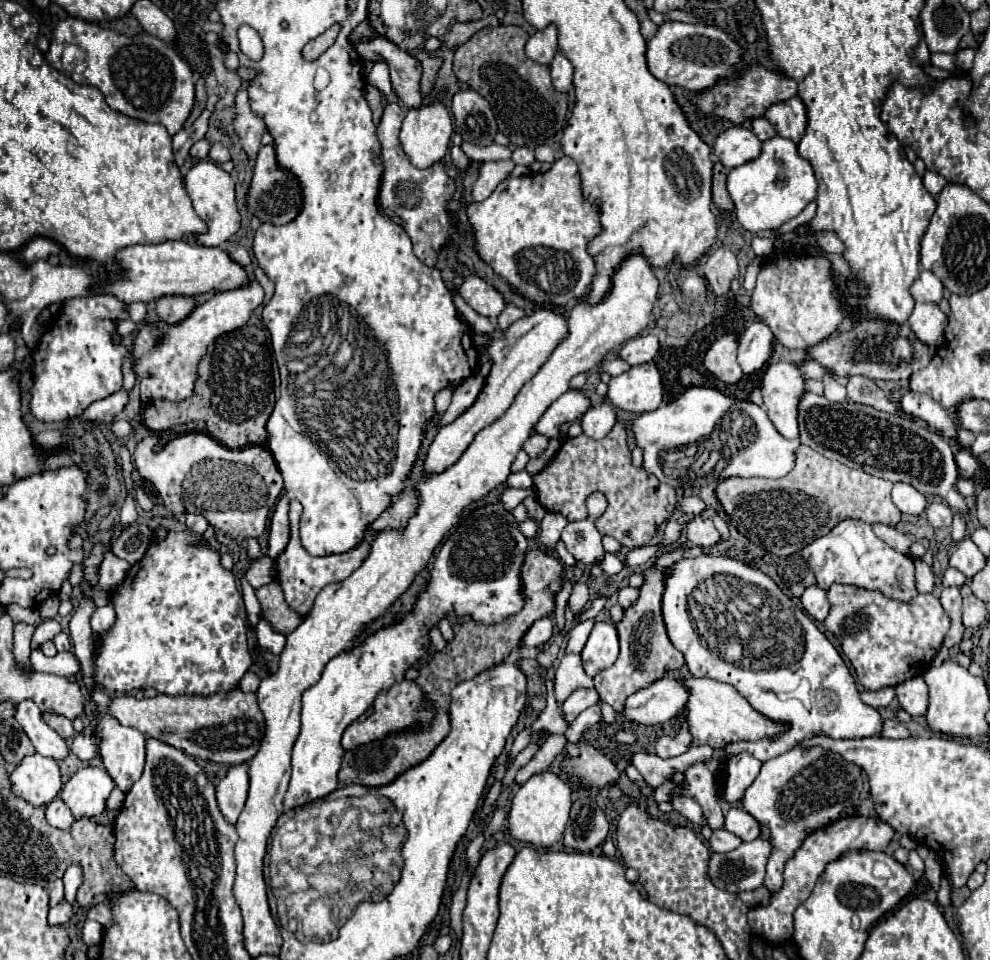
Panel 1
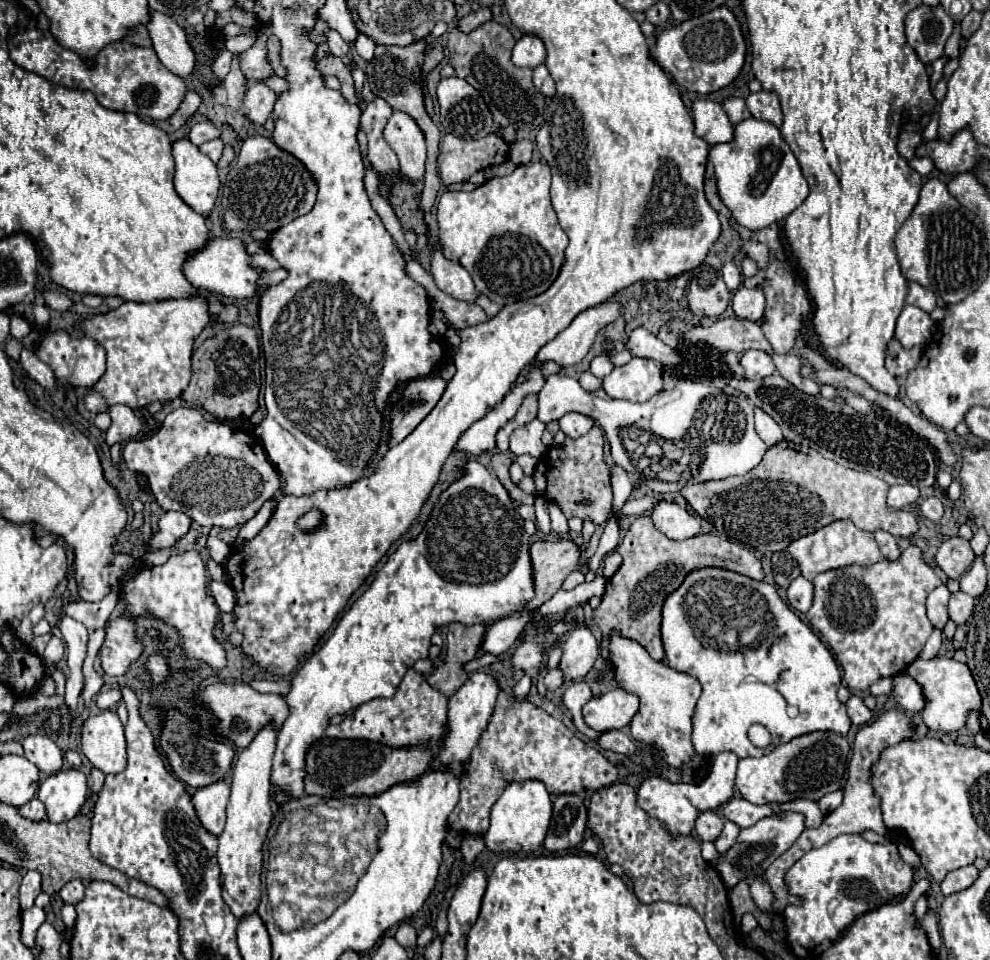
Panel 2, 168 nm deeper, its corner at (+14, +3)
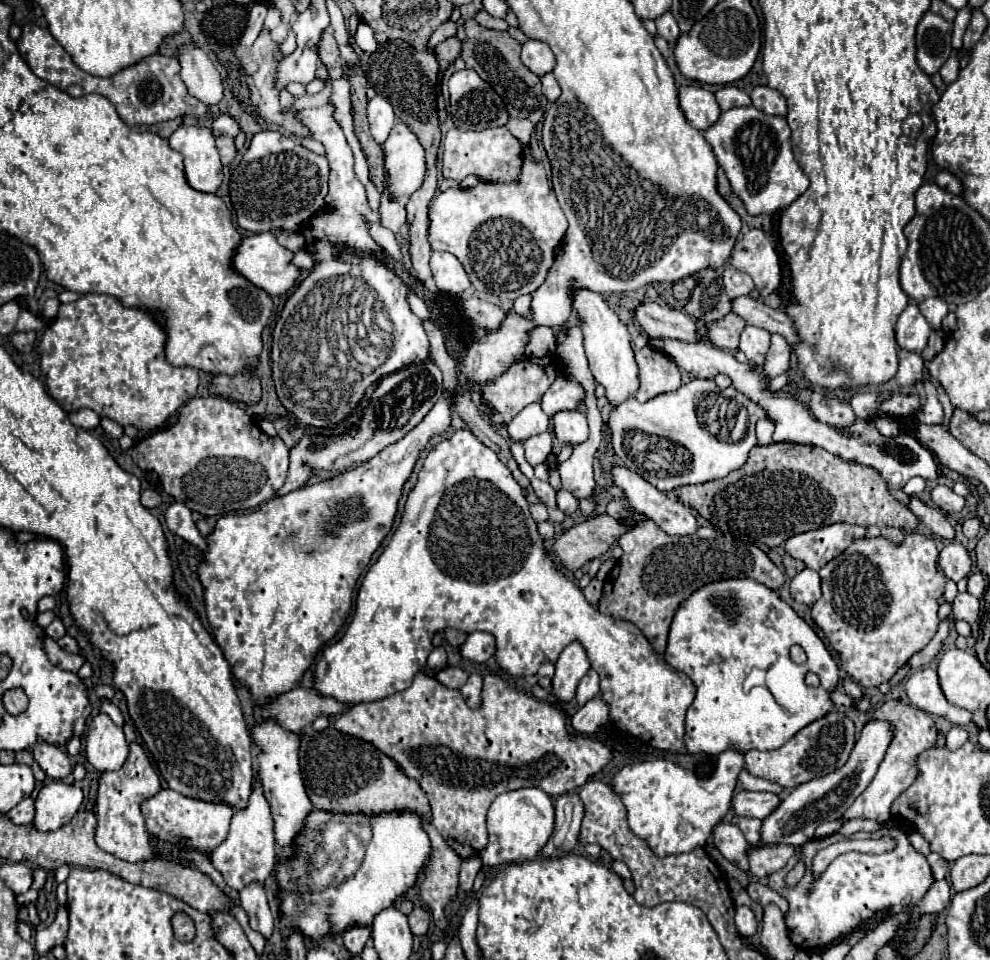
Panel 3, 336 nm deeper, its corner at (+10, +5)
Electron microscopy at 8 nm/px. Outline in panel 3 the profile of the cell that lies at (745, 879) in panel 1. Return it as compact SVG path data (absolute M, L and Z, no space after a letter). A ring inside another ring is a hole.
M867 721L863 731L859 733L859 739L847 763L823 777L801 783L791 793L787 793L785 799L779 803L779 807L767 819L763 819L761 839L765 843L789 843L789 845L803 845L805 841L811 841L813 831L819 823L841 817L849 809L849 805L867 789L893 737L895 737L893 725L889 721Z

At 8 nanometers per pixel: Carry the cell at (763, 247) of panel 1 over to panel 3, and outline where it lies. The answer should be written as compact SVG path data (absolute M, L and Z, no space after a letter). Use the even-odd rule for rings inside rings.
M749 229L735 245L731 255L731 265L747 275L757 285L757 291L765 297L773 293L781 283L779 255L771 237L761 229Z

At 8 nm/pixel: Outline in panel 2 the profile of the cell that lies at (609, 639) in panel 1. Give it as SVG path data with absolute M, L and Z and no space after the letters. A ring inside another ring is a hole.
M587 625L575 627L563 643L563 657L559 663L565 681L583 679L593 669L597 657L599 657L599 643L593 631Z

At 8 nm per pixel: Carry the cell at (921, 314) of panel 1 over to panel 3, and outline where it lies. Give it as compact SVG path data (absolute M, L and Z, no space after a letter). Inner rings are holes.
M909 303L907 309L899 315L897 325L895 325L895 339L901 349L921 353L927 345L927 339L931 335L929 323L921 315L919 307Z

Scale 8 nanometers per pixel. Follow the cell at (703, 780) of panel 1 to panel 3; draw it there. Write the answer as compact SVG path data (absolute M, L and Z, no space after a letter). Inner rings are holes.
M719 823L717 829L713 831L713 841L725 859L729 859L739 869L749 873L747 841L745 841L743 833L733 823Z

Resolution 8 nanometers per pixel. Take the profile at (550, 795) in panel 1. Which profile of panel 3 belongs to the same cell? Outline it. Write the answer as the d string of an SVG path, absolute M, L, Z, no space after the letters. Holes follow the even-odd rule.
M527 787L527 789L507 791L507 793L499 795L487 811L489 843L481 851L483 863L497 867L507 861L523 863L523 861L535 859L535 855L543 849L543 845L551 837L553 819L555 819L553 801L539 787Z

